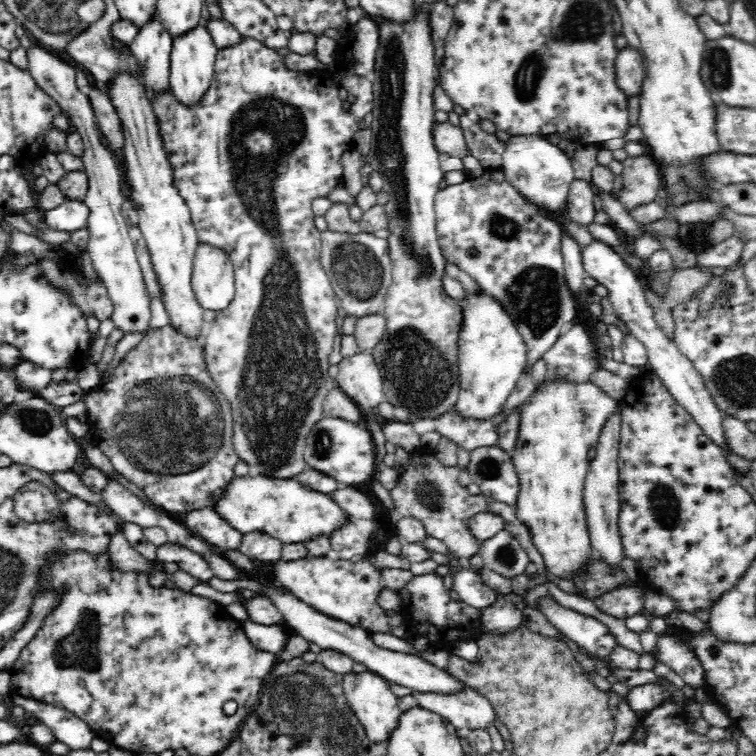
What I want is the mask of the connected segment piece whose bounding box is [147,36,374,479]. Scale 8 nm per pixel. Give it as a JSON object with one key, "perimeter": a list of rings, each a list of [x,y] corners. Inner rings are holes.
{"perimeter":[[[245,36],[235,45],[218,49],[214,63],[213,80],[209,90],[203,95],[202,101],[196,106],[188,108],[178,103],[169,91],[162,95],[156,95],[148,89],[147,96],[154,106],[155,117],[158,118],[160,137],[167,153],[168,161],[172,166],[174,186],[186,201],[190,209],[193,224],[198,232],[201,243],[210,244],[229,254],[234,265],[235,296],[232,302],[224,309],[216,313],[216,317],[209,324],[205,334],[203,348],[206,355],[206,369],[209,370],[217,389],[229,402],[231,415],[233,416],[234,450],[250,466],[251,474],[267,476],[268,478],[290,479],[308,468],[304,449],[309,430],[325,416],[323,402],[328,391],[335,385],[327,375],[330,352],[334,350],[334,338],[338,332],[336,315],[338,314],[337,297],[330,277],[321,265],[321,232],[314,225],[314,211],[311,202],[316,198],[331,197],[334,190],[342,186],[343,167],[342,154],[355,149],[354,133],[362,130],[364,116],[373,112],[373,82],[372,77],[362,77],[354,73],[346,73],[340,80],[340,85],[335,82],[328,72],[294,71],[284,65],[284,58],[276,49],[262,44],[262,42]],[[343,87],[356,97],[350,111],[344,110],[343,101],[339,98],[339,88]]]}

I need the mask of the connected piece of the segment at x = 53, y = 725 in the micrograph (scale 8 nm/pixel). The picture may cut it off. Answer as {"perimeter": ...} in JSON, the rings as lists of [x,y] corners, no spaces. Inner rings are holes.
{"perimeter":[[[10,696],[12,706],[24,706],[26,712],[36,716],[39,724],[45,724],[55,740],[67,744],[71,749],[90,748],[94,740],[94,731],[86,721],[78,718],[71,711],[56,706],[19,696]]]}

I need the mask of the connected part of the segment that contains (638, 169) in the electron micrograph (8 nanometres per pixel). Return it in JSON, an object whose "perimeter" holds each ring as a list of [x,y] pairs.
{"perimeter":[[[649,153],[636,158],[628,157],[622,161],[622,189],[616,198],[629,212],[641,204],[654,202],[658,190],[664,184],[663,173]]]}

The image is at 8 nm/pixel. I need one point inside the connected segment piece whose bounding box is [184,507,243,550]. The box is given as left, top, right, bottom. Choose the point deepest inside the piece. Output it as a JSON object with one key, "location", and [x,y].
{"location":[205,523]}

